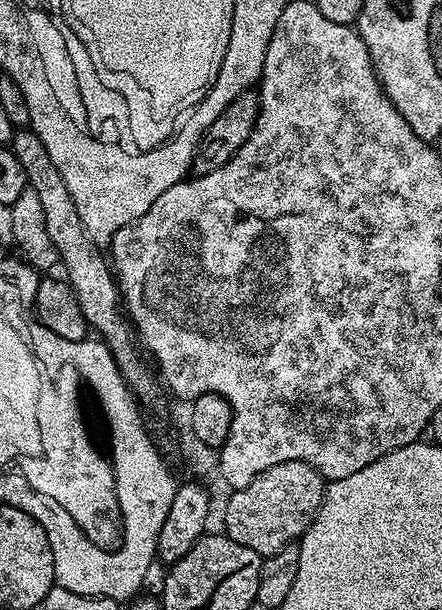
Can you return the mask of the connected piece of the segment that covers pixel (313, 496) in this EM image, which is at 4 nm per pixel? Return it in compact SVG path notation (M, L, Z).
M285 461L265 469L249 485L236 487L230 492L227 504L223 507L222 530L237 545L253 549L261 556L272 555L285 545L303 538L309 525L315 520L315 514L323 504L325 480L322 473L313 469L305 461Z

